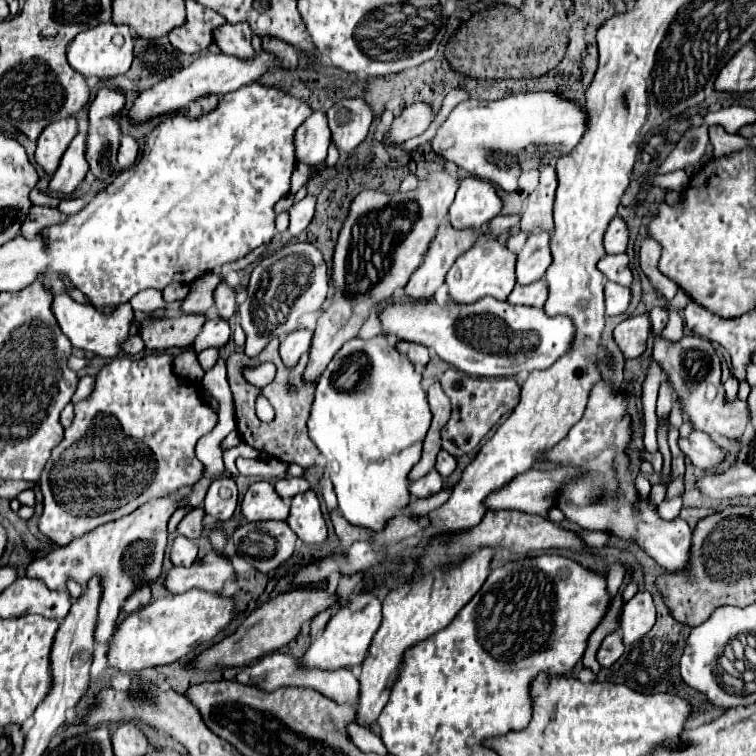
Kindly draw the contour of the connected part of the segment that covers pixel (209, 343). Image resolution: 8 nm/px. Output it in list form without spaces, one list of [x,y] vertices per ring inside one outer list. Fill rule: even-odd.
[[[209,318],[193,342],[193,348],[221,348],[229,342],[231,328],[223,318]]]

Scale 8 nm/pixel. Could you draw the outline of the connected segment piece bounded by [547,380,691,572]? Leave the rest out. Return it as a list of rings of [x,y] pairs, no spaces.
[[[603,380],[597,382],[589,394],[589,404],[583,418],[571,428],[557,448],[549,450],[547,458],[551,462],[577,466],[585,474],[575,482],[565,484],[559,496],[559,510],[563,510],[567,520],[577,522],[583,528],[603,532],[609,530],[621,538],[635,540],[649,556],[655,558],[659,566],[669,572],[683,572],[689,568],[691,558],[689,526],[681,518],[671,522],[663,520],[649,500],[641,502],[639,506],[639,496],[627,470],[627,456],[623,452],[631,440],[631,422],[625,414],[625,408],[627,402],[623,394],[613,392],[611,384],[605,384]]]

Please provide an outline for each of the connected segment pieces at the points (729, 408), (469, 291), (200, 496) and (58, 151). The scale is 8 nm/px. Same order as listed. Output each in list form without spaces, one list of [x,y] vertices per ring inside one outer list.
[[[683,336],[679,342],[655,340],[653,358],[661,364],[663,372],[669,376],[675,394],[683,402],[683,410],[689,416],[695,430],[707,434],[721,434],[727,438],[741,438],[745,424],[749,420],[747,402],[729,402],[721,384],[721,362],[715,354],[713,344],[701,336]]]
[[[481,238],[469,252],[461,254],[455,264],[451,266],[445,282],[449,286],[451,300],[457,302],[473,302],[483,296],[493,296],[497,300],[507,300],[509,292],[515,286],[515,252],[507,248],[507,244],[495,238]]]
[[[211,476],[211,478],[205,478],[205,480],[203,480],[203,482],[199,482],[199,484],[195,484],[195,488],[189,492],[189,496],[181,498],[181,502],[177,504],[177,508],[183,508],[183,506],[197,508],[197,506],[205,500],[205,494],[207,494],[207,490],[209,490],[211,482],[213,482],[213,476]]]
[[[65,118],[61,122],[49,124],[37,140],[37,152],[35,152],[37,164],[47,174],[53,174],[59,166],[63,152],[67,150],[69,142],[75,136],[77,136],[77,120],[75,118]]]

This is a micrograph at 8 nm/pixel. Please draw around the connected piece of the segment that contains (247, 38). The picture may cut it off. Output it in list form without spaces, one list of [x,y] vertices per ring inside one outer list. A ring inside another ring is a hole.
[[[241,22],[241,24],[223,24],[219,28],[215,28],[213,32],[213,42],[217,42],[217,46],[223,52],[229,52],[233,56],[253,56],[253,48],[251,48],[251,28],[249,24]]]

